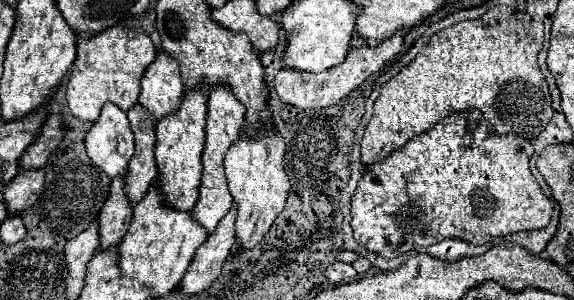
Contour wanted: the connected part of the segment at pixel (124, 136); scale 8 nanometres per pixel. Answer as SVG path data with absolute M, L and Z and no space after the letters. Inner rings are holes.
M105 104L99 118L85 134L87 156L109 176L125 176L135 152L127 114L115 104Z

